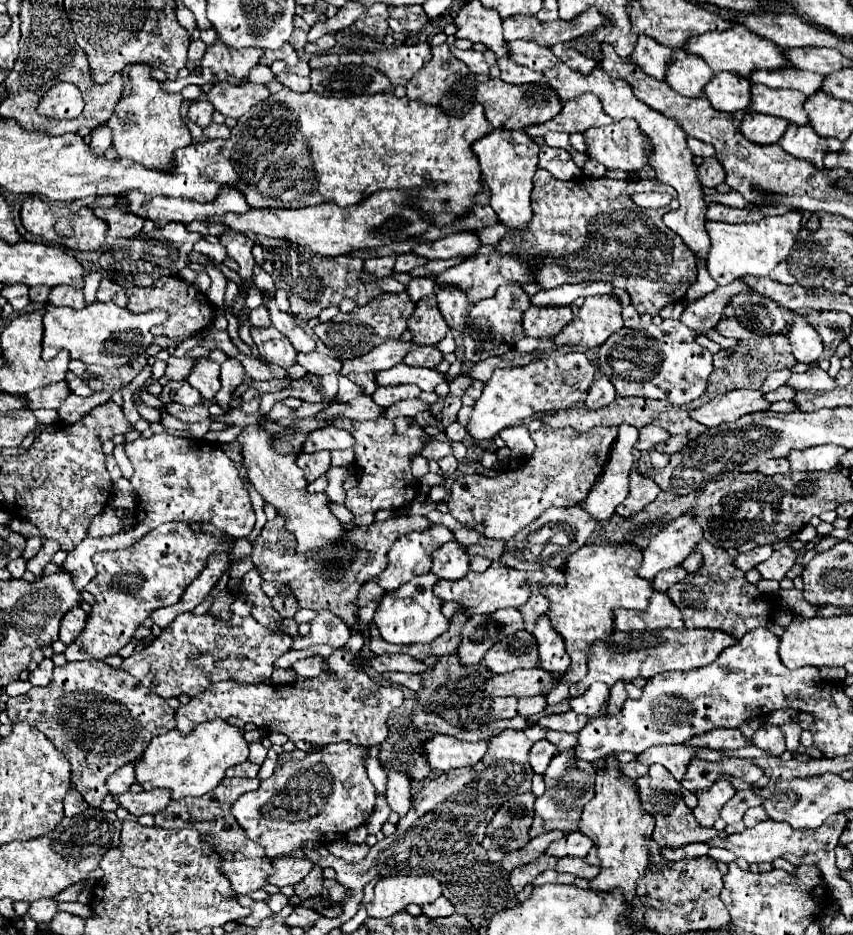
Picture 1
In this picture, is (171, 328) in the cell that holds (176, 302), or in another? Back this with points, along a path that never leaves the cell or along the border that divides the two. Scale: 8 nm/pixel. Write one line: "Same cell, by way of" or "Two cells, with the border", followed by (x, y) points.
Same cell, by way of (180, 316)

